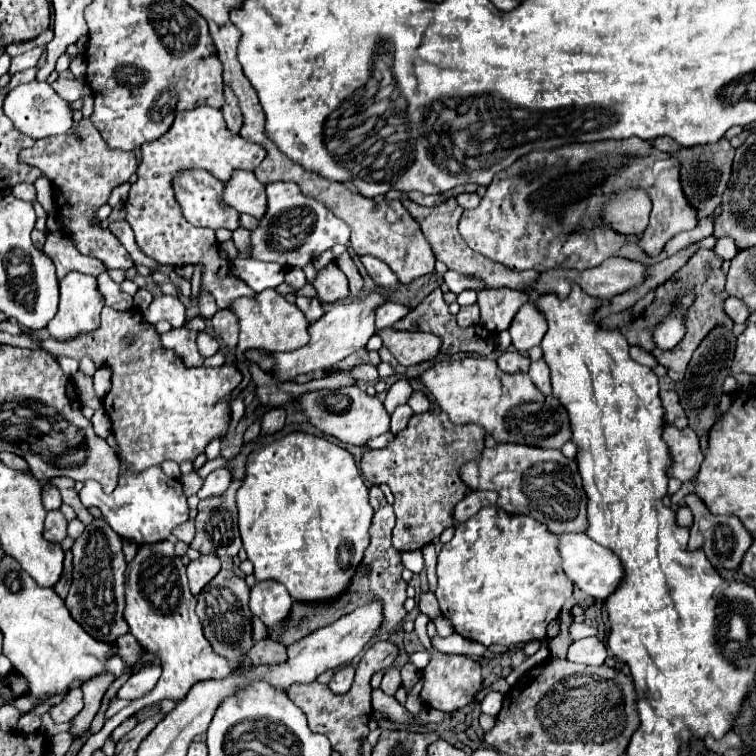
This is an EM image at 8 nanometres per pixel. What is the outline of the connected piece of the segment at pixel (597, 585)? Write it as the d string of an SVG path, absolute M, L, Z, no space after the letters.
M562 533L562 535L558 535L558 553L562 559L564 573L576 583L576 587L580 591L584 591L590 597L604 599L622 581L622 565L618 561L618 557L610 549L592 541L586 533Z

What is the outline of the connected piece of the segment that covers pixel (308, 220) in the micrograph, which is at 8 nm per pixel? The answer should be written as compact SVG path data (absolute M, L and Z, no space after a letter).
M274 181L266 185L268 207L264 217L258 221L258 227L250 231L250 247L248 257L258 261L274 261L288 267L306 267L312 263L322 251L334 247L336 243L346 245L350 237L350 227L328 211L320 201L302 195L296 183Z

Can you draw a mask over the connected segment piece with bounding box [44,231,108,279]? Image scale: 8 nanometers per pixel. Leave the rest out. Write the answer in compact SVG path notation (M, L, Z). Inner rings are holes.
M50 231L48 233L44 251L56 263L58 279L62 279L70 271L88 273L92 277L98 277L100 273L108 271L106 265L102 265L102 261L98 261L94 257L84 257L82 253L78 253L78 249L74 249L72 241L60 231Z

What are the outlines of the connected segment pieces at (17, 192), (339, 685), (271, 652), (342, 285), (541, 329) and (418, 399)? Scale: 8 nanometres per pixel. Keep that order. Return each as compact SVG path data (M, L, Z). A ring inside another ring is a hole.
M16 185L12 189L12 195L18 197L18 199L24 199L24 201L34 201L36 199L36 189L34 189L34 185Z
M348 665L348 667L342 667L342 669L338 669L338 671L334 673L334 677L332 677L332 681L328 683L328 687L330 687L334 693L346 693L346 691L350 689L352 681L354 681L354 669Z
M260 639L248 653L250 661L254 665L260 665L260 663L282 663L286 659L286 647L272 641L272 639Z
M334 263L320 269L312 285L314 285L314 289L318 293L318 299L322 303L324 301L326 303L336 303L336 301L342 301L342 299L346 299L350 295L346 275Z
M526 303L520 307L520 311L514 315L510 323L510 335L512 335L512 345L516 351L528 351L534 345L540 345L544 333L546 333L546 319L538 309L534 309L534 303Z
M414 391L412 397L408 399L408 405L412 407L414 413L424 413L424 411L428 411L430 401L428 401L428 397L422 391Z

